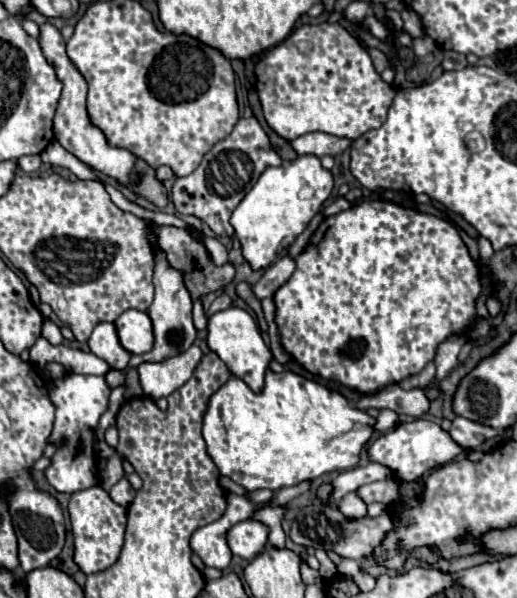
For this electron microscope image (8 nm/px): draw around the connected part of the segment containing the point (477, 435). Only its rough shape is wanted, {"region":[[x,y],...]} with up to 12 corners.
{"region":[[456,417],[450,437],[462,449],[476,449],[498,431]]}

